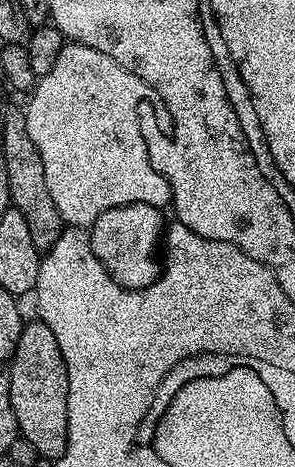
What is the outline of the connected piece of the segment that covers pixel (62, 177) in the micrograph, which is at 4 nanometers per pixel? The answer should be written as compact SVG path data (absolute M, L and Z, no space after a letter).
M68 42L62 54L58 54L50 74L37 79L30 99L26 107L30 138L34 138L38 154L42 154L46 187L65 225L87 229L104 211L128 203L149 203L161 210L171 205L172 188L154 163L154 156L152 160L148 153L148 140L140 125L140 104L160 104L160 95L146 81L126 70L126 66L118 66L118 62L102 50Z

